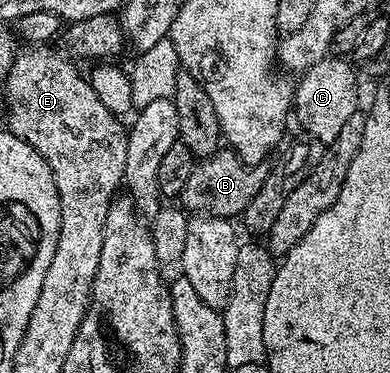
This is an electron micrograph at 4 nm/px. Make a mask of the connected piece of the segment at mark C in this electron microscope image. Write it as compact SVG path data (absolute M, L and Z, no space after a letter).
M327 56L316 62L312 68L301 73L299 82L294 86L294 105L292 107L293 117L298 118L300 125L306 129L305 133L311 138L320 140L323 144L336 140L336 136L344 128L354 114L359 113L358 106L358 78L349 59L342 56Z

